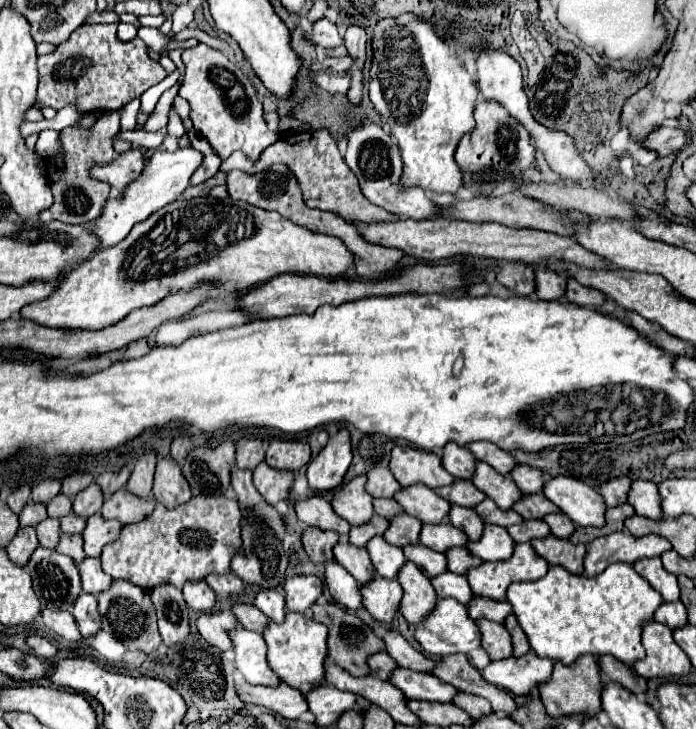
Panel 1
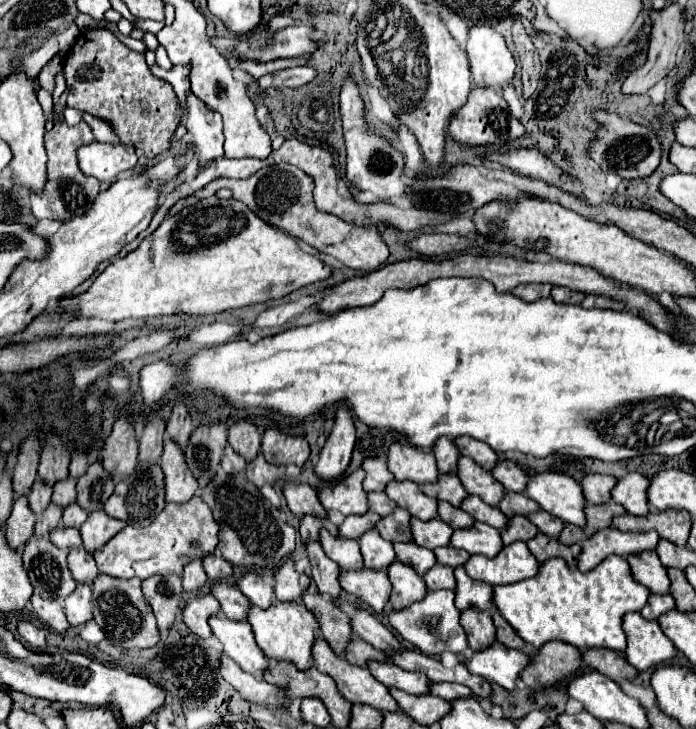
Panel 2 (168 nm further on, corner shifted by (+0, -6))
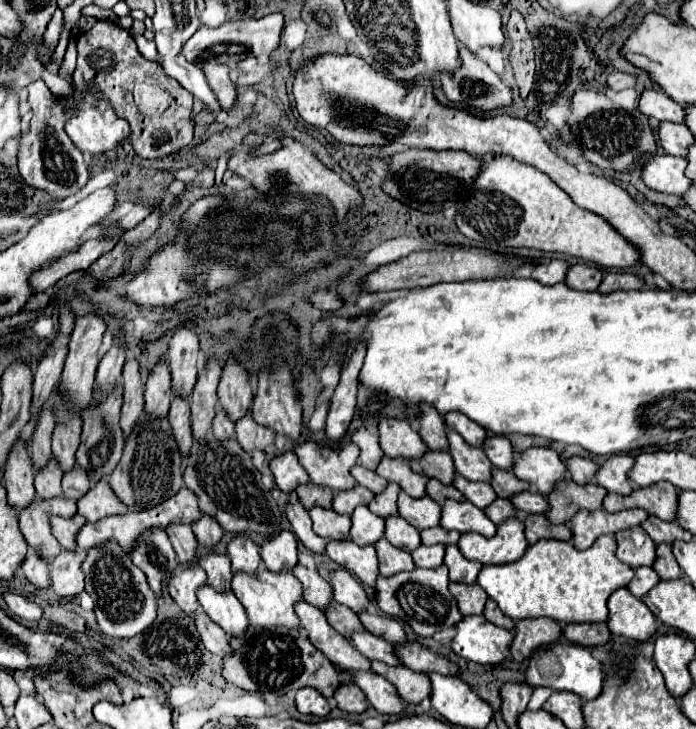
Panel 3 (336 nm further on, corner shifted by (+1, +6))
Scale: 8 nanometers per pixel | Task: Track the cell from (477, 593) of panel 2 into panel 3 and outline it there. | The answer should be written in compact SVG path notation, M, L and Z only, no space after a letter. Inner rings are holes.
M455 544L445 546L445 564L449 566L449 580L451 582L463 582L463 584L475 584L477 574L481 570L481 562L467 560Z

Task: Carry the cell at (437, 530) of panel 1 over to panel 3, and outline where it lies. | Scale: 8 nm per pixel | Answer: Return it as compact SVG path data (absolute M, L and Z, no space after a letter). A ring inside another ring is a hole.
M403 490L399 492L399 516L405 518L411 526L415 526L417 530L423 528L433 528L439 526L439 518L441 518L441 506L431 500L429 496L423 498L411 498L407 496Z

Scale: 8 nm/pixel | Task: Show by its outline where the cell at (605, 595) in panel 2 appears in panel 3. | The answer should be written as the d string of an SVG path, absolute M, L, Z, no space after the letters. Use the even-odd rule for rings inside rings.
M599 536L591 548L577 550L571 542L539 540L511 564L483 566L477 584L513 620L547 616L561 624L567 622L607 622L607 598L613 590L627 586L633 568L617 560L615 536Z

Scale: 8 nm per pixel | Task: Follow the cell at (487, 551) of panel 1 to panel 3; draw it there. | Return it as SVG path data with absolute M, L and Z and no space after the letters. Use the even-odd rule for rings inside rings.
M445 500L441 508L441 522L445 530L457 530L461 534L465 532L479 532L487 538L491 538L497 530L497 526L485 516L485 512L477 506L473 506L469 500L455 502Z

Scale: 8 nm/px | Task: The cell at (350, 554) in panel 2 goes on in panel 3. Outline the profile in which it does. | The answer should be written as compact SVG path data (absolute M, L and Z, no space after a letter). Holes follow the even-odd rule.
M311 508L309 516L313 520L313 530L325 538L325 540L341 540L345 536L349 536L349 528L351 528L351 520L349 516L337 514L331 508Z

